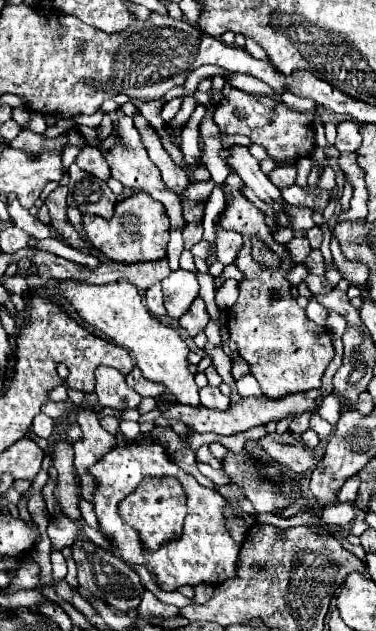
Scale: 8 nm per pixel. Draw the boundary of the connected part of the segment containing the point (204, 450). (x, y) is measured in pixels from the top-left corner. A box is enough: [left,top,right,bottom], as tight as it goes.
[196,445,223,469]

